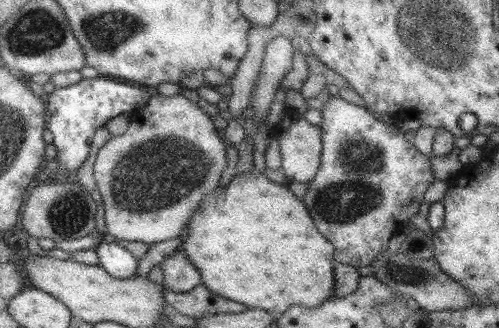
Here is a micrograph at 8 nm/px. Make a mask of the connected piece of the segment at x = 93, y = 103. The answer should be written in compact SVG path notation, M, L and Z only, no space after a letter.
M102 76L82 79L76 82L76 84L71 84L67 87L56 87L47 96L46 115L49 115L49 118L45 128L49 135L49 142L53 144L56 149L54 158L56 158L57 163L68 171L78 170L80 165L84 162L84 159L88 156L90 140L94 137L96 130L104 127L105 124L115 116L133 114L136 109L143 107L150 97L146 86L136 88L136 86L116 82L112 79L103 78Z

